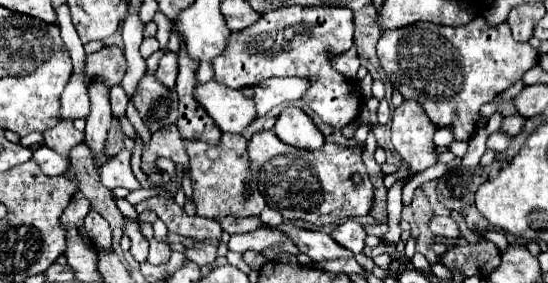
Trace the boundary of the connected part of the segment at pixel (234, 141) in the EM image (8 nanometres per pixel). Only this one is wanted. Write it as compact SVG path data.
M222 133L218 145L210 145L196 139L182 139L184 149L190 157L192 167L192 181L194 181L194 203L200 217L220 219L232 215L236 219L260 215L266 207L264 197L260 195L256 183L250 175L250 161L248 161L248 141L242 135Z

